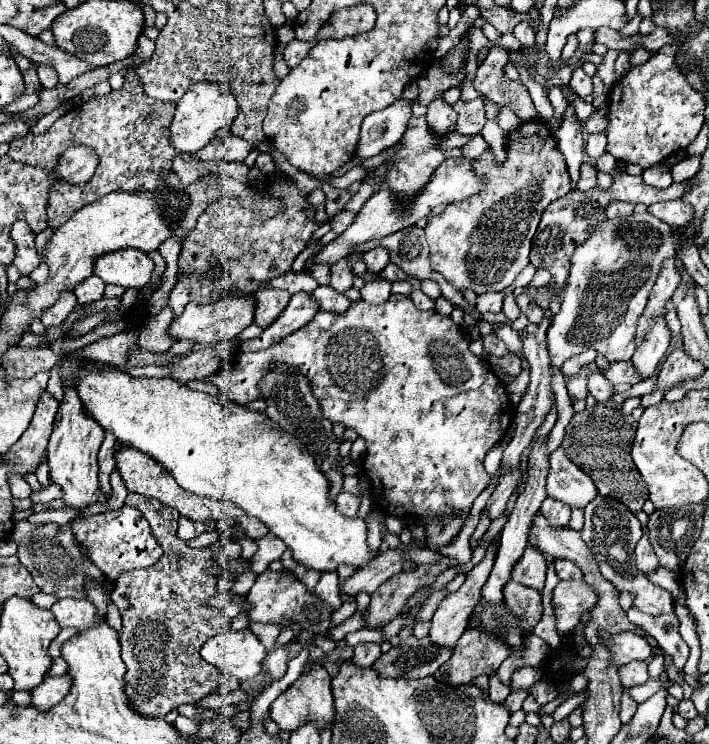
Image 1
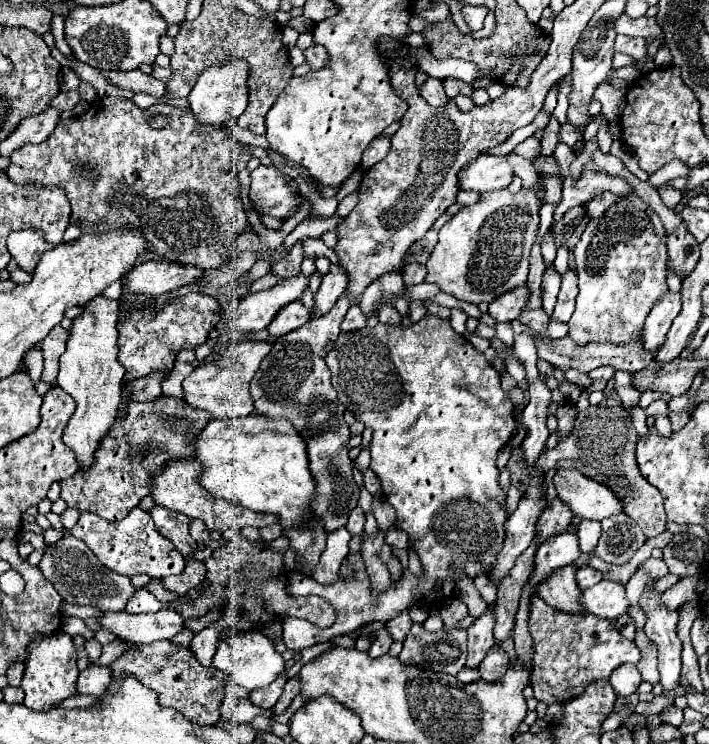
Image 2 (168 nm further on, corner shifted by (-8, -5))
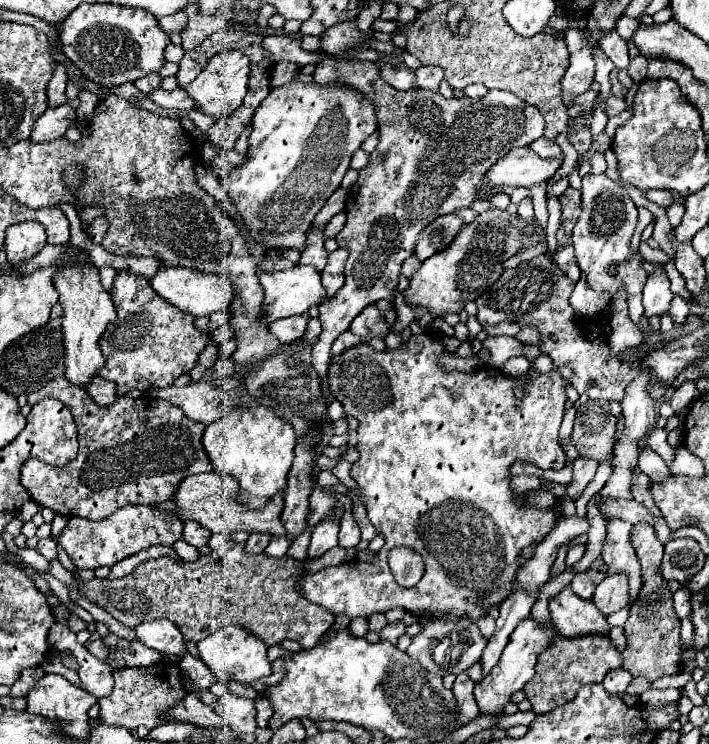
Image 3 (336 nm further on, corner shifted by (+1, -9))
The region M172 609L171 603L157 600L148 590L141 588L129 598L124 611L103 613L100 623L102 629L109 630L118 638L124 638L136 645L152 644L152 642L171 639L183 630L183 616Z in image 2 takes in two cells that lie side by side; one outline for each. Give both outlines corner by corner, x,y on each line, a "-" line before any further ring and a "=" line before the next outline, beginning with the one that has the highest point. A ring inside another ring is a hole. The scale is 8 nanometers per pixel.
141,588
138,589
131,598
129,598
129,602
127,602
124,611
127,612
127,614
154,614
162,609
172,610
173,607
171,603
161,602
160,600
157,600
153,594
148,592
148,590
=
169,609
154,614
107,612
103,613
100,623
102,629
136,645
168,640
183,630
183,616
176,610

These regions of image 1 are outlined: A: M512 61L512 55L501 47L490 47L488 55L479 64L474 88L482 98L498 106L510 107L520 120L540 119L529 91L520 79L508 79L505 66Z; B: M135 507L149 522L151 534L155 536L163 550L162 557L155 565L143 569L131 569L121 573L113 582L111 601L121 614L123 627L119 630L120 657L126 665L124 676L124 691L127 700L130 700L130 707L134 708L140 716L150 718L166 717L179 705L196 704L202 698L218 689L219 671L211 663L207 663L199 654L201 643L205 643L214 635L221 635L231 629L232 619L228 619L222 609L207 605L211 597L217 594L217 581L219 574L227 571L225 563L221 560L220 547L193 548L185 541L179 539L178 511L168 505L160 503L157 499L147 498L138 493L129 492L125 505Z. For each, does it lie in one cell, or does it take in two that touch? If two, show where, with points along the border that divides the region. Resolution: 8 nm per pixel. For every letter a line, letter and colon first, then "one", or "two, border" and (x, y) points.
A: one
B: one

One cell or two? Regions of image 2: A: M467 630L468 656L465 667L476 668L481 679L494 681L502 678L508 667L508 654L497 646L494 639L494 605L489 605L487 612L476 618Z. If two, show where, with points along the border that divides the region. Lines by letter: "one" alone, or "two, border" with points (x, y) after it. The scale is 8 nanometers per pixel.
A: two, border (496, 646), (494, 645), (484, 655), (478, 669)

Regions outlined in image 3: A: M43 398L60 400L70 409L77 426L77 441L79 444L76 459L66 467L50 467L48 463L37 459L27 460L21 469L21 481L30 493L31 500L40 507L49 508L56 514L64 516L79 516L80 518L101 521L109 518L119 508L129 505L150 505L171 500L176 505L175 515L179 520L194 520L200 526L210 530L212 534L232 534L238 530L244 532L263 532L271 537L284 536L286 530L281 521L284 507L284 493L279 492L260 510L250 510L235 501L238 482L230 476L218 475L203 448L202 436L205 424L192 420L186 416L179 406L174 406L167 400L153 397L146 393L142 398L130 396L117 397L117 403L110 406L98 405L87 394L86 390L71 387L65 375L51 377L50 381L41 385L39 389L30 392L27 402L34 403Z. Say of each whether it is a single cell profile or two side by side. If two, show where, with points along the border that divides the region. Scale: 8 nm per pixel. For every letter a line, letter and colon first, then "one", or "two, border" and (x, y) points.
A: two, border (214, 471), (186, 475), (174, 488), (171, 499)

